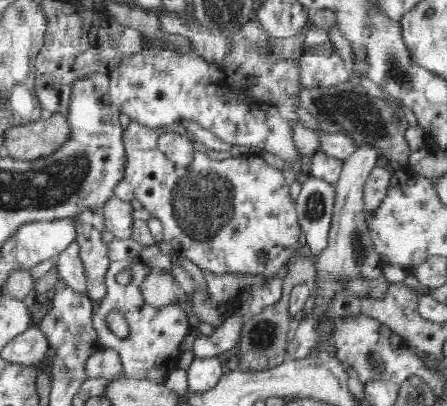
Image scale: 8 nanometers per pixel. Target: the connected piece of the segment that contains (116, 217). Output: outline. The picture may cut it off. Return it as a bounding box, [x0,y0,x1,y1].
[100,195,132,239]

